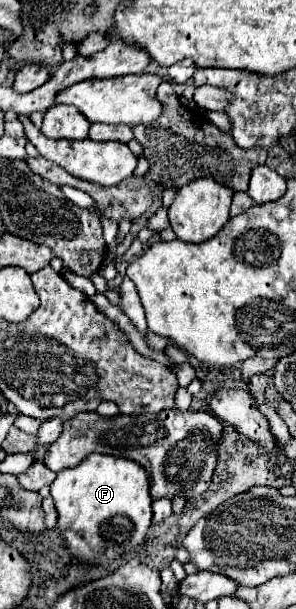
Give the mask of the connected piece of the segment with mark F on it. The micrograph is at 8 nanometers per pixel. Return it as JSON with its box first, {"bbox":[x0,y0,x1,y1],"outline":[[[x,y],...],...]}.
{"bbox":[51,454,153,566],"outline":[[[91,454],[75,468],[65,468],[57,474],[51,484],[51,496],[57,508],[57,528],[61,532],[61,540],[67,546],[69,554],[81,562],[91,566],[103,566],[131,552],[139,544],[145,542],[147,530],[153,520],[151,498],[149,498],[149,478],[147,472],[127,458],[107,456],[107,454]]]}

